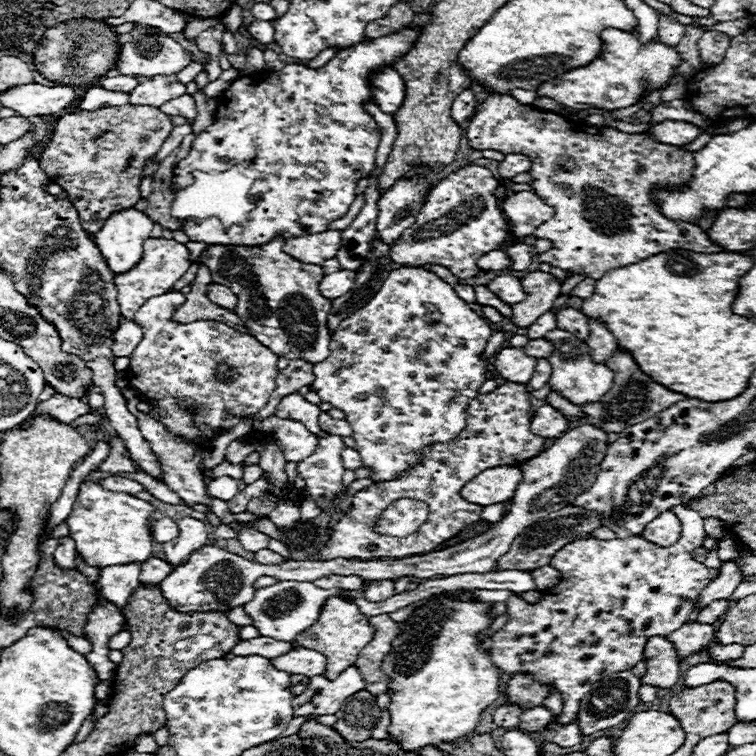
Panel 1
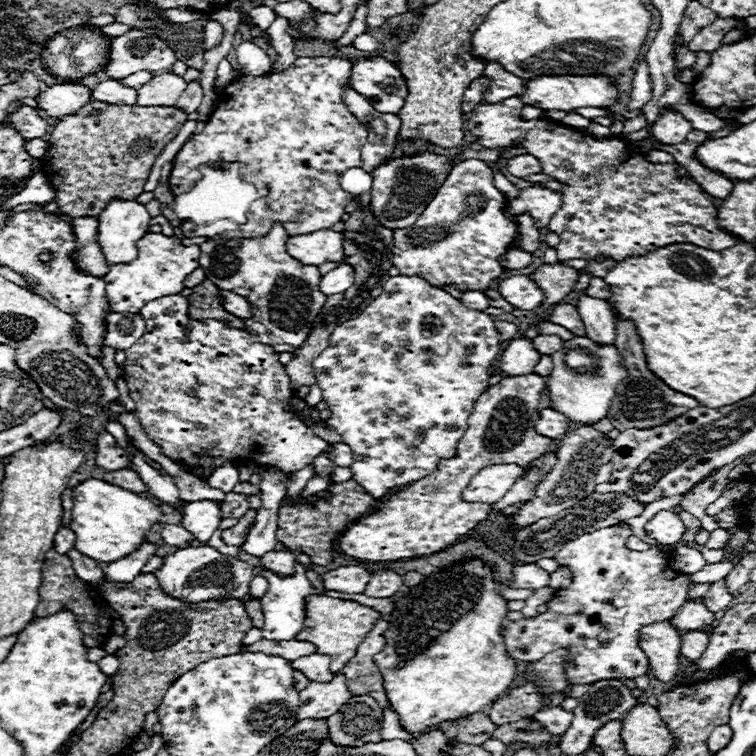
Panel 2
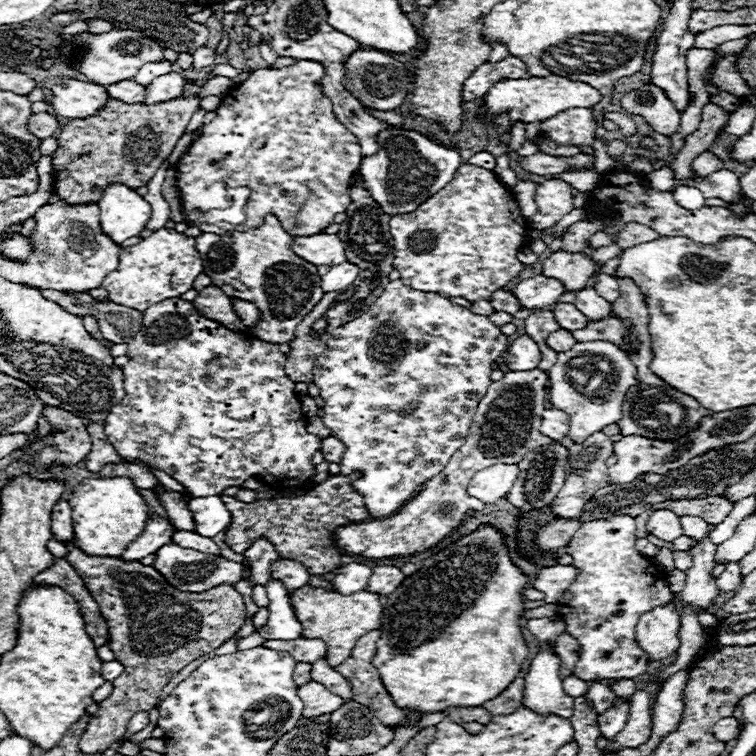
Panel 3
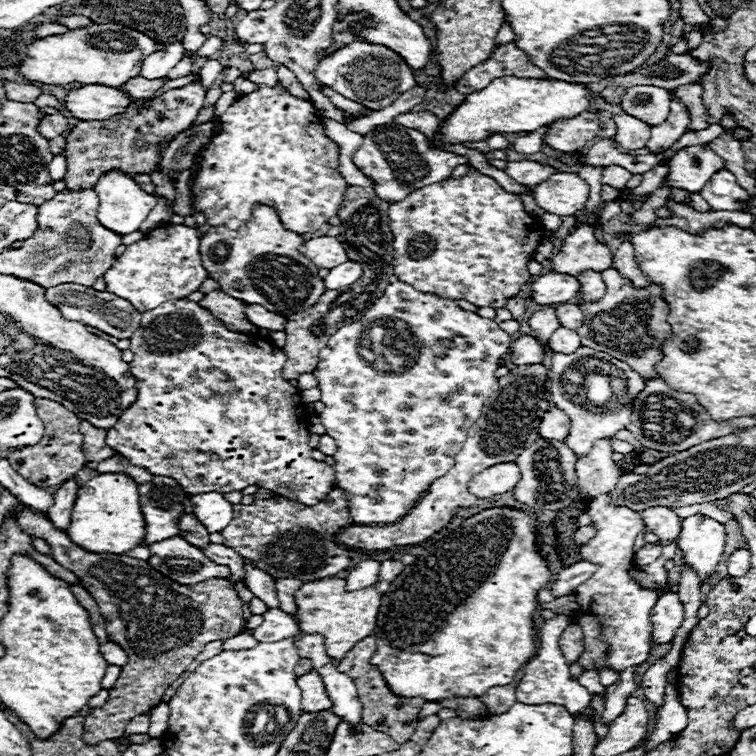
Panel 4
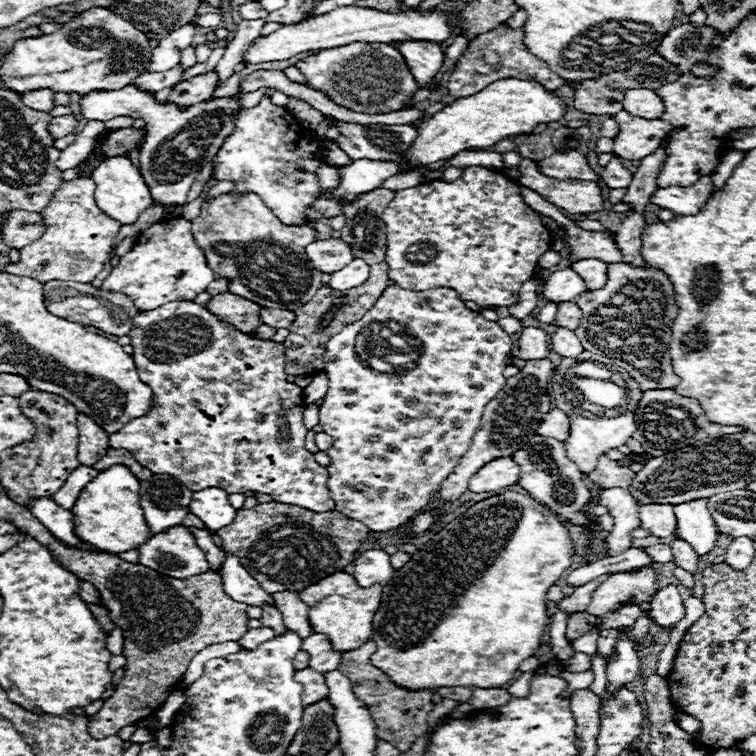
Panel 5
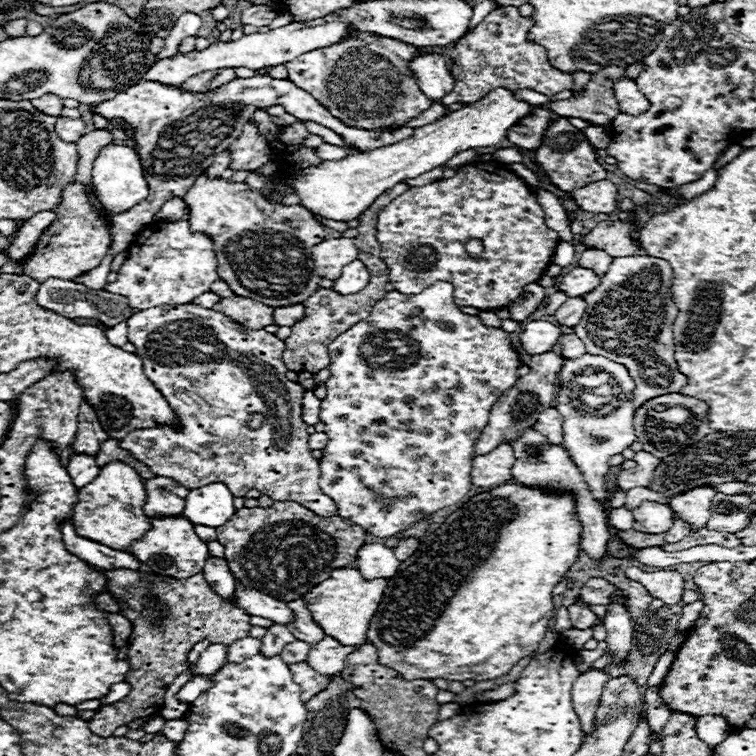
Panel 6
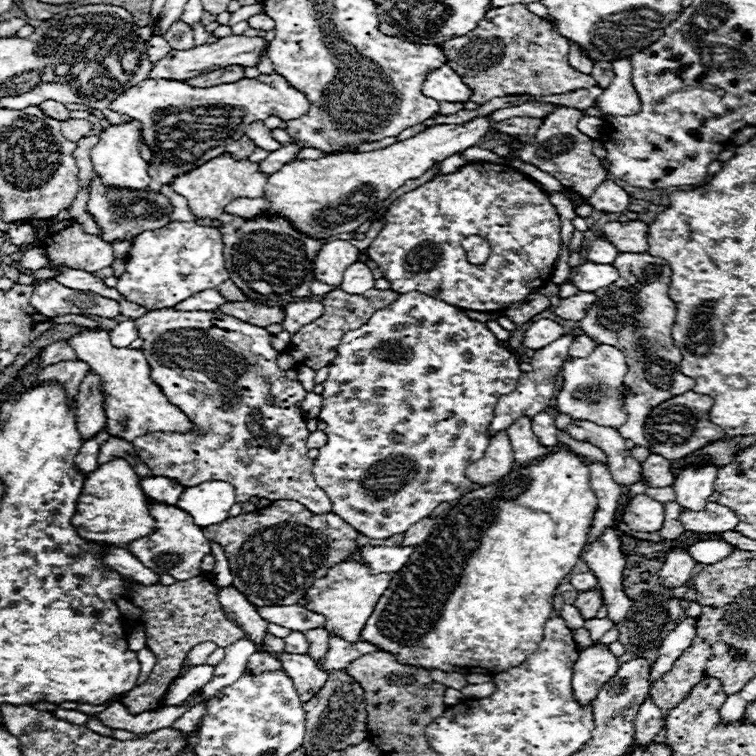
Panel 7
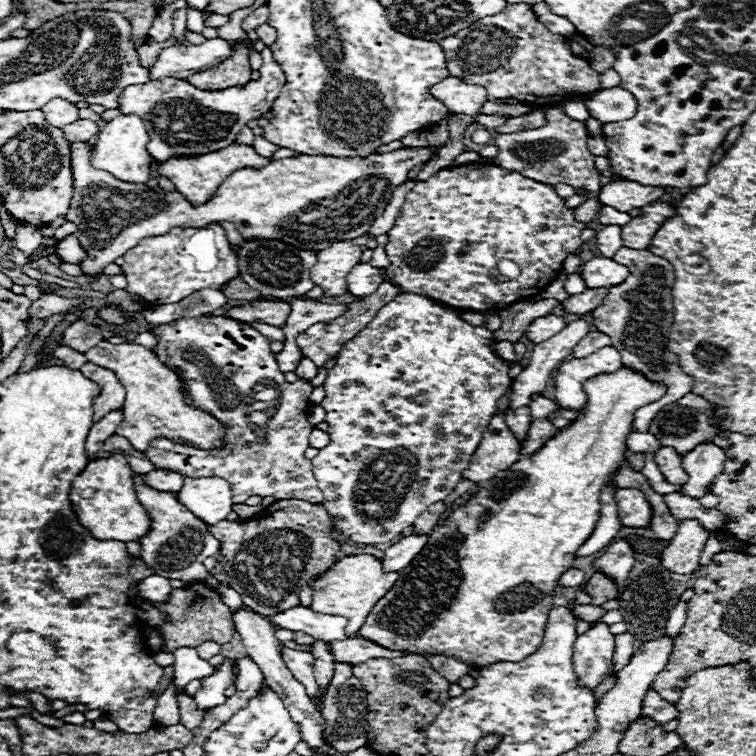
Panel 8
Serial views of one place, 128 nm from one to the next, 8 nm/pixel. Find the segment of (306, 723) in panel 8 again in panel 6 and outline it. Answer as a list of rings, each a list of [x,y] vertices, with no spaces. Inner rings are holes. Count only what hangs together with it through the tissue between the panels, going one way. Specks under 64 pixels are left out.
[[[208,554],[204,562],[204,576],[208,578],[208,584],[226,600],[236,602],[234,598],[234,576],[228,568],[228,562],[224,558],[216,558]]]

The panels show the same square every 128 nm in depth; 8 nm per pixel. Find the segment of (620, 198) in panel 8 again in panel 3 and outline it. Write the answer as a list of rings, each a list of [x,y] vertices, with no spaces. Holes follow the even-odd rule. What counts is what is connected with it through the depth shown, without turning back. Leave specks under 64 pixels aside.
[[[556,178],[538,184],[534,202],[538,206],[538,212],[534,214],[534,218],[530,218],[530,226],[536,230],[554,226],[564,214],[568,214],[574,208],[570,184]]]

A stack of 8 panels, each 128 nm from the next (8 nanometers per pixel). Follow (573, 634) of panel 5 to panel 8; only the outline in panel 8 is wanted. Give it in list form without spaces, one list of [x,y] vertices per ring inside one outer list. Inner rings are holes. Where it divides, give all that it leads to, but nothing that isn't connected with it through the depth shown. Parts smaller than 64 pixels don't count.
[[[594,572],[584,584],[584,592],[592,598],[592,606],[602,606],[606,600],[616,598],[616,584],[602,572]]]

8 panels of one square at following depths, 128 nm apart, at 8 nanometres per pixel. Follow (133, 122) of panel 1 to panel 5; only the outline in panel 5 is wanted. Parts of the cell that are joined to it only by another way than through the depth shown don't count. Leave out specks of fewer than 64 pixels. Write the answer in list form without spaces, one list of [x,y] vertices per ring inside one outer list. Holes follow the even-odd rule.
[[[216,72],[194,76],[194,78],[186,80],[186,82],[180,82],[178,86],[174,86],[166,102],[172,102],[172,104],[176,104],[180,108],[194,106],[196,102],[204,102],[204,100],[208,100],[212,96],[212,92],[216,88],[216,82],[218,82]],[[120,128],[120,130],[106,130],[98,140],[94,150],[88,156],[88,164],[82,168],[80,178],[90,178],[92,170],[96,166],[100,166],[100,162],[104,162],[104,158],[112,158],[116,154],[126,154],[130,156],[134,150],[140,148],[142,140],[144,140],[146,130],[134,130],[130,128]]]

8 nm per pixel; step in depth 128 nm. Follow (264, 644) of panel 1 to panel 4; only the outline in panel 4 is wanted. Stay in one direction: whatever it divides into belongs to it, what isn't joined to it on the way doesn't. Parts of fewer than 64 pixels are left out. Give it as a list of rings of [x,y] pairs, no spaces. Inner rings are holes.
[[[304,634],[304,638],[296,642],[296,648],[302,658],[308,658],[312,662],[314,670],[318,670],[318,666],[332,662],[332,658],[324,650],[324,636],[320,634]]]

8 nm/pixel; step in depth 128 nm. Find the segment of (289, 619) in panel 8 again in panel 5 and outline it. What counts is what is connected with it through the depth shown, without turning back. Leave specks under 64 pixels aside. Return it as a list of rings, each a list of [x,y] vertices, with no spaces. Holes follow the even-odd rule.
[[[228,554],[220,566],[220,576],[224,582],[224,590],[236,602],[244,602],[248,606],[264,606],[264,602],[272,600],[266,590],[248,574],[248,570],[240,564],[236,554]]]

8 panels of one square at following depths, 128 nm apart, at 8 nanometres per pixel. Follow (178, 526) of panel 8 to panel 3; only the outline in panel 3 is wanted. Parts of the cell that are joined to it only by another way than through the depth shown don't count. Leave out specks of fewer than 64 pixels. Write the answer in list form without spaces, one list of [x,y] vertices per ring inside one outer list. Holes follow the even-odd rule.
[[[174,542],[162,546],[156,552],[154,568],[160,570],[160,574],[164,574],[164,578],[168,578],[168,582],[172,586],[176,586],[178,590],[184,590],[184,592],[204,592],[204,590],[210,590],[212,586],[220,586],[224,582],[236,584],[242,580],[242,572],[244,572],[244,566],[238,562],[232,562],[232,560],[226,560],[226,558],[214,556],[214,554],[188,550],[188,548],[176,546]]]

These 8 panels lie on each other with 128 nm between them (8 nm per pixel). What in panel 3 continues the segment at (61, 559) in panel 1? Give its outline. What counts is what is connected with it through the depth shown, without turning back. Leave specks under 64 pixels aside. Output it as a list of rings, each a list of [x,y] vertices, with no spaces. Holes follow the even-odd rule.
[[[60,500],[56,508],[52,510],[52,534],[58,542],[72,542],[74,538],[74,526],[70,516],[70,504],[66,500]]]

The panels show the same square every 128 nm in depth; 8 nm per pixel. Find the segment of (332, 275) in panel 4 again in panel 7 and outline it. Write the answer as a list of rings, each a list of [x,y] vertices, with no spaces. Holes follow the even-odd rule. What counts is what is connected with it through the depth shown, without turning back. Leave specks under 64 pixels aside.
[[[354,262],[352,266],[348,266],[348,270],[344,270],[344,278],[338,288],[348,294],[364,294],[366,290],[374,288],[372,270],[362,262]]]

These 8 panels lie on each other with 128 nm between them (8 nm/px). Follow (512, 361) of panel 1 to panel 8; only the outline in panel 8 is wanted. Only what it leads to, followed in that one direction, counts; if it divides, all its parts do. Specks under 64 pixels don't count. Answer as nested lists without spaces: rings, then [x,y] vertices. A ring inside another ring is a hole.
[[[548,314],[548,316],[536,318],[536,320],[528,326],[526,338],[528,338],[530,342],[534,342],[534,344],[540,344],[540,342],[552,338],[554,334],[558,334],[564,326],[566,326],[566,322],[564,322],[560,316]]]

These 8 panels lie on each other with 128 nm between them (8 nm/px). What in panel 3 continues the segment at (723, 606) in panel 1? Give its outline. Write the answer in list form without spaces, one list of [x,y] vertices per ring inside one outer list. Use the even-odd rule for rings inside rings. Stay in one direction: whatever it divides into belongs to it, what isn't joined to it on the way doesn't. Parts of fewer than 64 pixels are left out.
[[[734,562],[734,564],[728,564],[726,570],[718,576],[716,586],[720,592],[736,592],[738,584],[740,584],[740,564]]]

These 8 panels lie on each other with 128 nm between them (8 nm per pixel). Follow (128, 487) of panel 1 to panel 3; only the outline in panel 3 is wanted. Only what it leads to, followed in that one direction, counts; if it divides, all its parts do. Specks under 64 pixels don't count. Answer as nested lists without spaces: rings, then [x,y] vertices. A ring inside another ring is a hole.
[[[128,462],[104,466],[100,470],[100,476],[104,476],[104,478],[126,476],[126,478],[132,478],[132,482],[134,482],[136,488],[144,488],[144,490],[152,490],[158,484],[158,480],[150,474],[148,468],[142,468],[142,466],[136,466],[136,464],[128,464]]]

